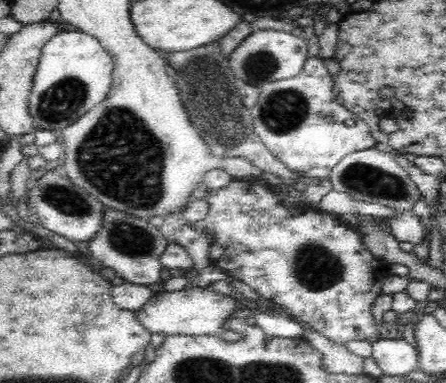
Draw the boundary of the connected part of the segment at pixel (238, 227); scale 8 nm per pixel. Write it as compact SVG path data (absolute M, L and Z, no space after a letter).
M236 178L226 187L208 188L202 199L208 203L208 213L204 219L190 222L189 226L198 233L209 235L211 263L227 277L246 283L263 301L288 312L294 320L307 323L312 330L324 334L338 345L370 339L378 331L372 305L382 294L382 281L390 273L388 264L374 257L364 246L355 227L344 224L328 212L316 212L304 205L287 207L278 200L275 190L258 184L258 180L253 178Z

